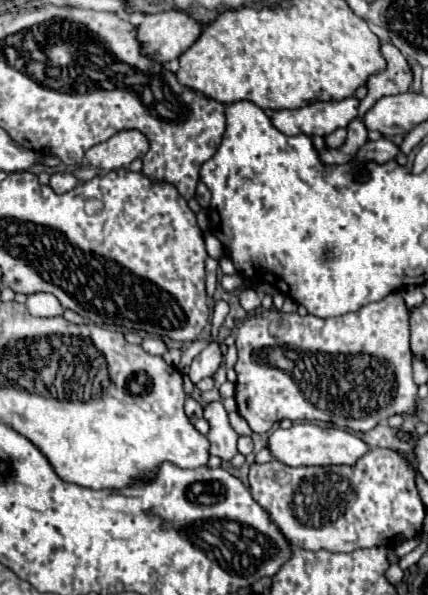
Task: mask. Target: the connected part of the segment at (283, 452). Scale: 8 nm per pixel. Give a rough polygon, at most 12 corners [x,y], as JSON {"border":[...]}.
{"border":[[312,422],[278,428],[268,448],[288,466],[356,464],[368,444]]}

